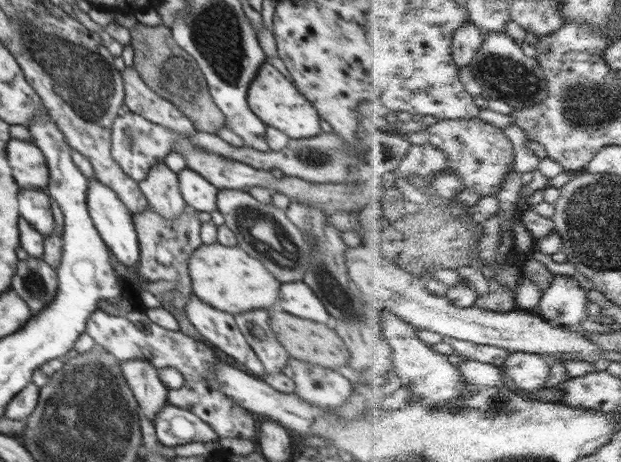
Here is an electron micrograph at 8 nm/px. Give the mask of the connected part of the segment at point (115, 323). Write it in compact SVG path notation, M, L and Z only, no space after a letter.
M130 308L126 316L113 316L96 310L87 320L85 332L95 341L96 345L103 346L111 352L120 362L130 359L149 360L156 369L173 367L183 375L183 385L179 389L169 389L169 403L177 407L192 411L200 417L218 437L242 437L255 440L255 428L259 425L258 416L248 409L242 408L233 399L220 392L216 384L216 369L220 363L215 351L205 346L202 342L182 334L180 331L164 329L153 323L144 311Z

